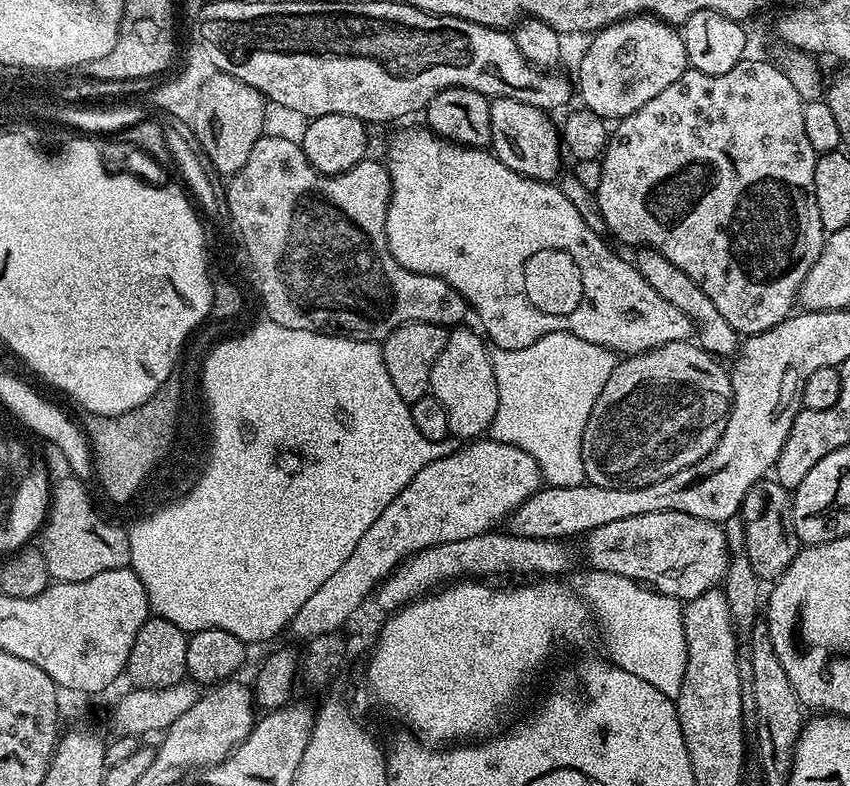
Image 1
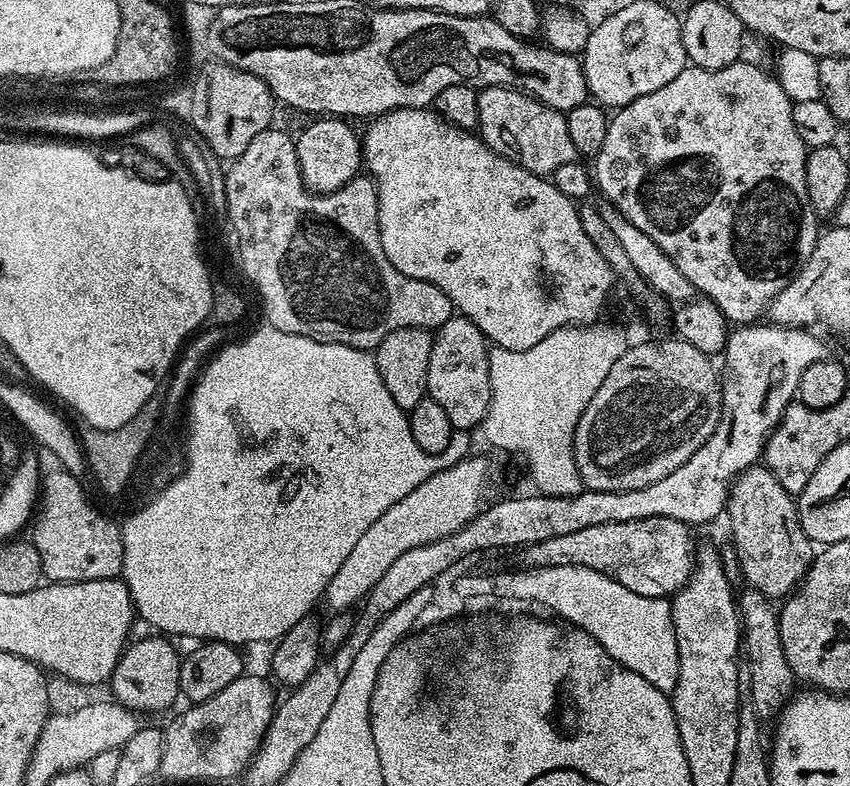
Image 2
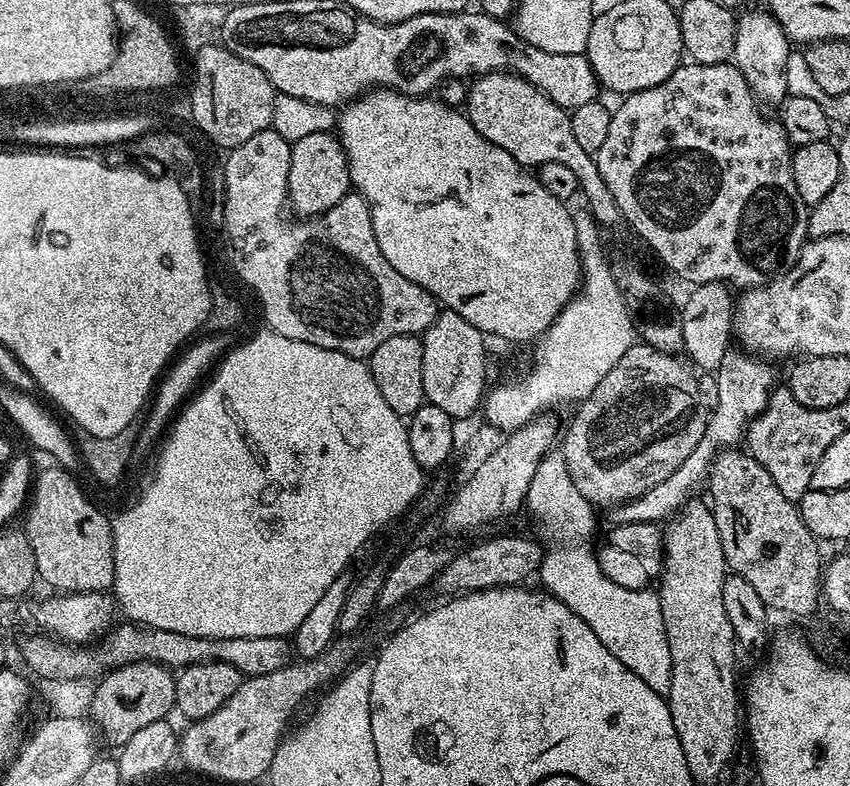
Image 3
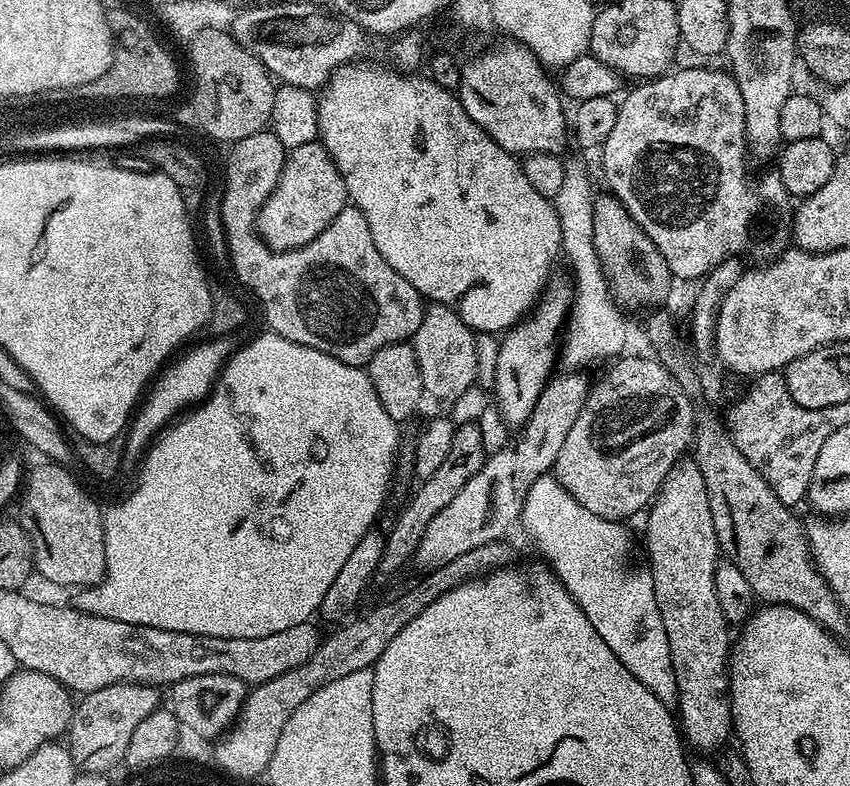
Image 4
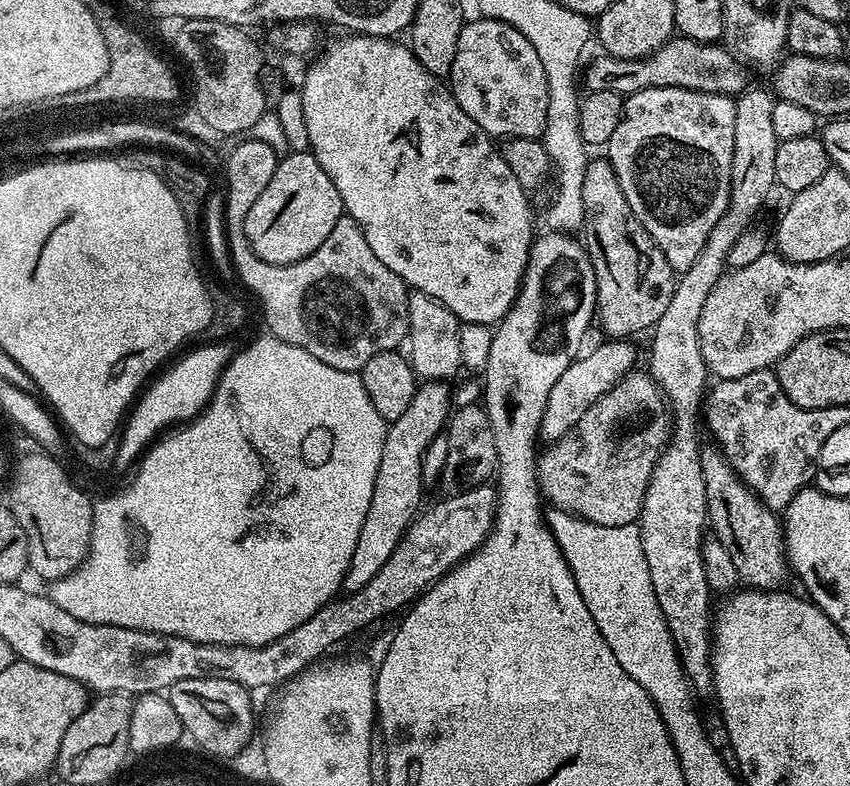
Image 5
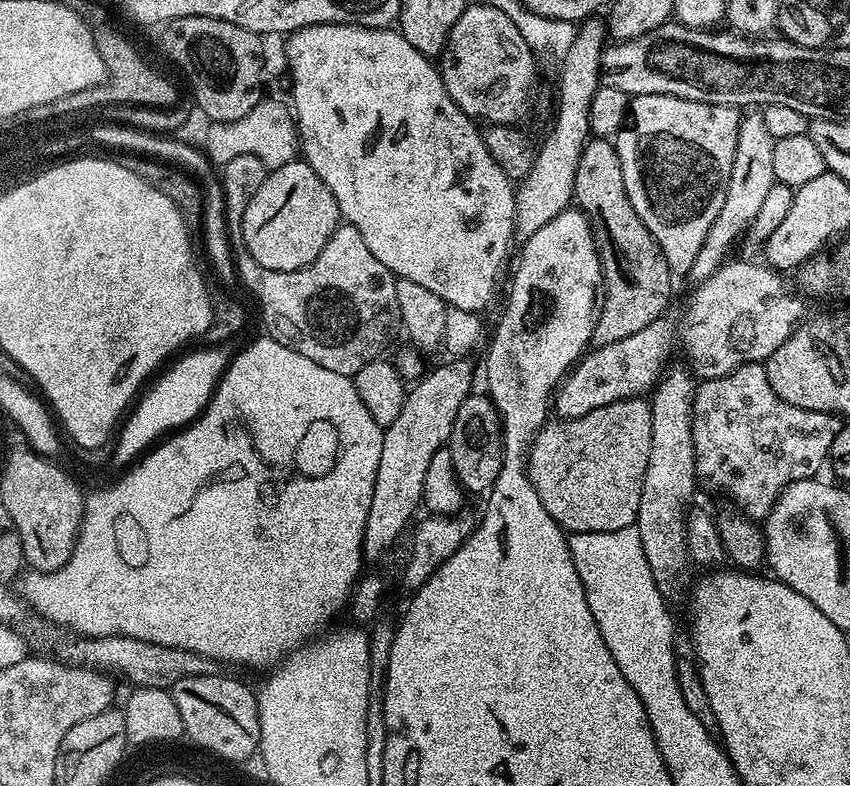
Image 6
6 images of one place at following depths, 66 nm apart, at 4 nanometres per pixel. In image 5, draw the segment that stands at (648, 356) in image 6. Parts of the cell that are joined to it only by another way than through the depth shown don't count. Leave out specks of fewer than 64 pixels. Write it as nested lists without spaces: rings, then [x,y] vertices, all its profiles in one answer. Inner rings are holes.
[[[609,338],[604,342],[605,344],[598,345],[593,352],[585,351],[577,356],[574,363],[566,366],[562,378],[554,382],[554,390],[550,390],[550,398],[546,398],[546,410],[542,410],[541,441],[561,440],[579,422],[582,414],[586,414],[586,410],[590,410],[590,406],[598,402],[598,398],[602,398],[618,381],[637,367],[636,348],[632,342],[627,339]]]

